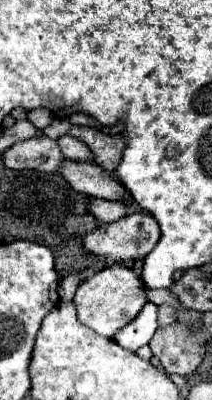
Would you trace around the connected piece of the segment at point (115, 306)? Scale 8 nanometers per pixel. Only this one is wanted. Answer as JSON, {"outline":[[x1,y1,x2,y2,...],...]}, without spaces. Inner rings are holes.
{"outline":[[112,263,104,267,100,273,92,275,86,279,76,295,76,309,78,309,78,319,80,323,88,325,102,337,114,337,118,329,122,329,126,323,130,323,146,303,146,287,142,279,124,263]]}

